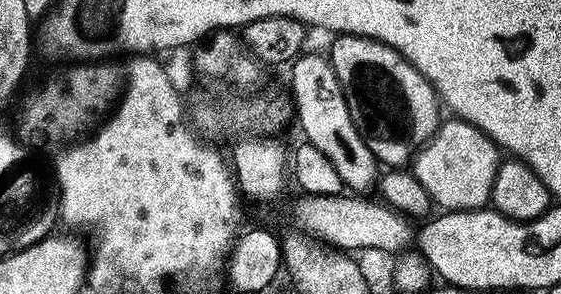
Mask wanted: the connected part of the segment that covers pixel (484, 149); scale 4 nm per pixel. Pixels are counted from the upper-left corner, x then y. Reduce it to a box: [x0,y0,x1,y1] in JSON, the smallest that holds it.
[411,119,503,211]

